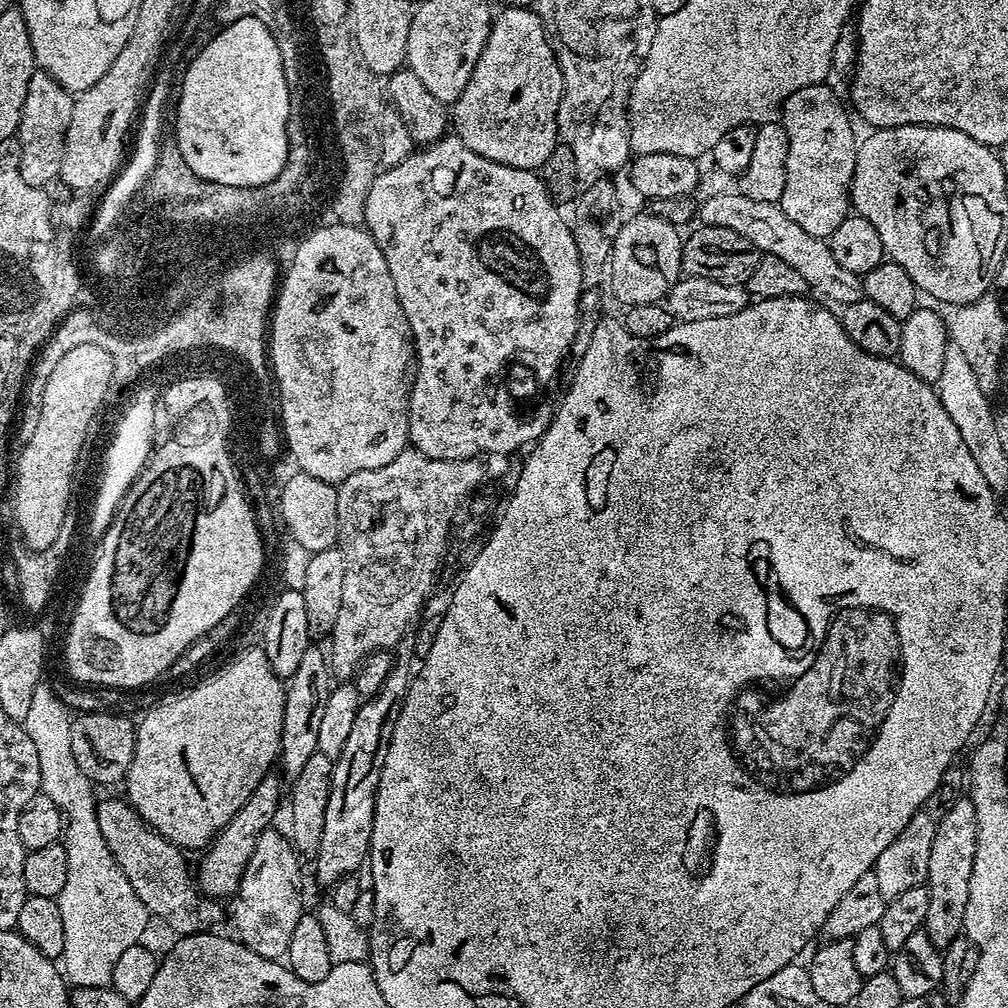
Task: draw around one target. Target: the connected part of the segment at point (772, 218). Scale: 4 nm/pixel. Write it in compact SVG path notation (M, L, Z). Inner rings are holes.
M739 190L720 192L710 197L704 205L699 205L698 220L703 226L722 226L726 230L734 230L734 234L742 234L746 242L754 242L761 254L782 258L782 262L798 270L798 274L806 278L809 289L813 293L816 291L815 295L829 305L843 306L865 299L863 279L843 268L834 259L834 254L830 254L825 241L814 238L814 234L806 234L802 226L790 222L779 204L754 202L754 198L746 198Z

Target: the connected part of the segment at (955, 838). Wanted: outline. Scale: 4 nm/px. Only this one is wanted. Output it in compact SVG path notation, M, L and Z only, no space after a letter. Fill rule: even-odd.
M961 798L946 810L942 819L936 821L934 844L930 846L930 866L926 887L930 903L922 931L938 949L950 946L954 938L964 931L966 918L966 898L970 898L970 874L974 870L974 850L976 849L976 815L971 800Z

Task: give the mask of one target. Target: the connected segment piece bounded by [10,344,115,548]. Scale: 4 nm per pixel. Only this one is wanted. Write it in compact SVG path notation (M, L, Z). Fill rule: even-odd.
M100 345L77 346L62 357L58 367L50 374L50 382L46 382L46 390L42 394L42 418L38 418L38 426L30 442L26 442L26 446L19 449L16 477L13 475L10 480L13 516L11 519L18 526L22 526L23 540L31 541L39 548L50 546L57 537L61 517L64 516L64 502L68 495L68 479L71 474L76 474L72 465L81 463L80 451L88 440L90 422L99 414L100 406L108 396L108 387L114 384L114 370L110 354Z

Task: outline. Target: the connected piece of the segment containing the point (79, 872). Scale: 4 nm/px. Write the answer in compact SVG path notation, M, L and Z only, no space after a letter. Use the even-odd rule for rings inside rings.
M48 682L34 690L30 710L23 720L24 728L38 750L40 792L60 808L62 817L62 843L66 850L66 886L55 897L58 910L62 910L62 927L66 933L66 946L62 950L62 972L69 985L78 988L107 988L112 983L114 965L130 946L145 938L150 914L134 894L130 878L122 874L122 866L110 854L106 838L98 826L97 789L90 778L78 770L70 750L73 717L68 708L52 693Z

